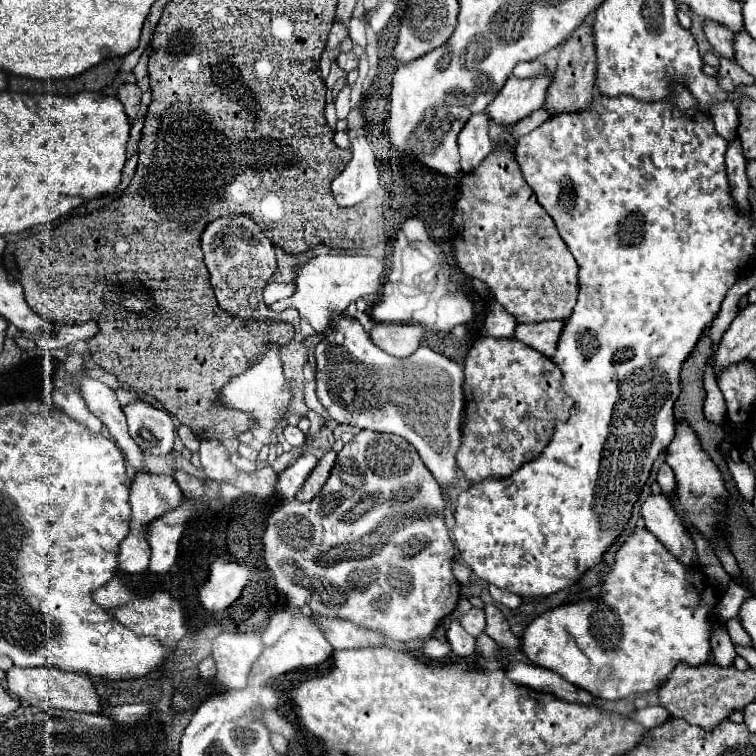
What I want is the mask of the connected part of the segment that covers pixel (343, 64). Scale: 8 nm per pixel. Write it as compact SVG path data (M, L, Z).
M351 51L337 55L337 65L339 65L343 71L353 71L353 69L357 69L357 63L359 63L359 57L357 57L355 53L351 53Z

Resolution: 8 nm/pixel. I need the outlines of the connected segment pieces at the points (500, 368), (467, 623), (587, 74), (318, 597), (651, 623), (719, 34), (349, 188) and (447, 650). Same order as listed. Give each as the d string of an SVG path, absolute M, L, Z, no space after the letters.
M483 337L479 339L465 359L465 423L461 429L461 445L455 453L457 467L465 475L465 479L473 485L481 479L499 479L509 477L517 469L521 469L527 461L541 455L541 451L551 441L555 433L555 423L569 417L571 397L561 387L561 371L555 363L539 355L539 351L519 343L517 339L493 339Z
M473 607L469 613L457 617L457 621L473 637L481 635L485 629L485 613L483 613L483 609L477 609L477 607Z
M581 25L575 33L563 43L559 51L557 69L553 73L553 83L547 89L545 109L551 117L561 113L583 113L589 111L595 101L595 49L593 49L591 25Z
M375 431L357 433L353 437L353 441L345 443L345 447L337 453L335 467L331 469L331 475L329 475L327 483L323 485L323 491L319 495L315 495L315 499L311 499L307 503L301 503L297 499L281 503L269 513L265 523L267 523L267 527L265 527L265 531L267 531L265 565L271 569L277 589L283 591L287 601L297 607L307 605L309 609L313 609L317 613L321 611L323 615L337 615L341 619L351 619L351 621L355 619L355 623L373 627L373 629L381 629L381 633L385 637L403 641L403 643L411 643L415 639L429 639L435 633L439 621L443 617L451 615L453 609L457 607L461 585L453 577L455 547L453 547L447 527L445 527L445 495L443 495L443 489L439 487L439 483L435 481L435 477L431 475L431 471L427 471L425 463L421 461L419 453L415 451L415 447L409 445L403 437L389 435L389 433L375 433Z
M635 529L615 557L615 565L609 571L613 587L605 587L605 595L597 601L579 601L541 613L523 633L521 651L533 665L559 673L565 681L599 699L625 699L629 695L641 695L659 687L679 661L693 667L709 661L709 615L717 603L717 595L711 581L699 567L685 567L647 529Z
M705 19L703 31L709 43L713 45L713 51L717 51L719 55L727 59L733 59L733 31L731 29L721 27L721 23L715 23L711 19Z
M359 135L353 141L351 153L353 153L351 161L339 173L339 177L331 183L331 191L335 195L335 201L341 207L361 203L363 199L373 195L373 191L369 191L369 185L371 185L369 177L377 175L375 155L373 155L365 135Z
M435 637L429 639L429 641L425 641L425 643L421 645L421 649L427 653L427 657L431 657L431 659L435 659L435 661L443 661L445 657L451 655L451 645L449 645L449 643L441 643L441 641L437 641Z

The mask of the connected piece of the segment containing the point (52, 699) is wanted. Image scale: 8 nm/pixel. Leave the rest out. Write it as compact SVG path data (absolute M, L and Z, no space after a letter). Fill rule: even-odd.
M11 667L9 671L5 671L5 679L9 693L39 709L67 709L67 711L89 711L89 713L103 711L97 693L91 685L91 679L87 679L87 675L83 673L69 673L57 667L35 667L35 669Z

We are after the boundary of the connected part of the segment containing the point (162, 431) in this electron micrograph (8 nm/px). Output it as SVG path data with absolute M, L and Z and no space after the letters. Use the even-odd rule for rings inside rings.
M133 401L123 409L129 425L129 435L145 453L165 455L173 451L175 429L169 415L147 401Z

